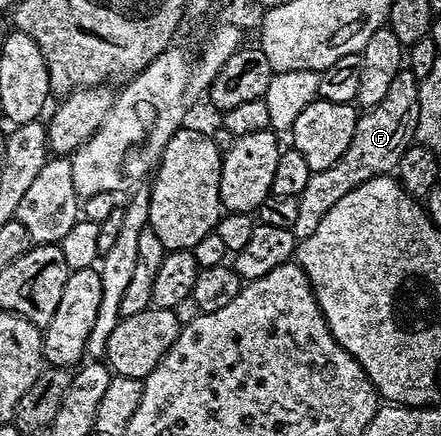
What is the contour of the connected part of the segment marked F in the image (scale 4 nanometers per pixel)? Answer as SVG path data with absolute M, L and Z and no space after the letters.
M403 69L395 77L395 81L391 81L387 89L387 97L383 97L383 101L379 101L379 105L362 110L358 114L355 137L351 137L351 145L347 145L347 153L343 153L343 157L339 157L335 165L322 171L314 171L303 193L297 196L299 209L291 228L297 240L311 237L311 233L319 229L319 221L327 217L327 209L331 209L335 201L347 197L351 189L363 185L363 181L371 181L376 175L390 174L396 168L403 153L415 139L419 117L420 88L418 79L407 69Z

